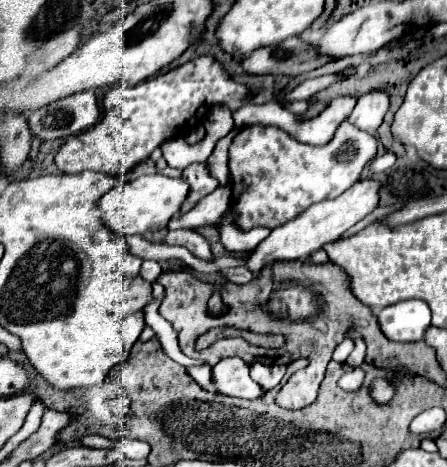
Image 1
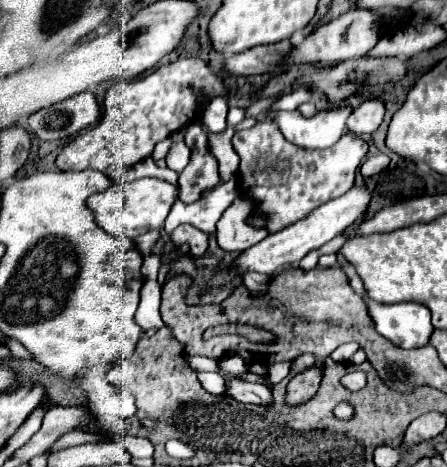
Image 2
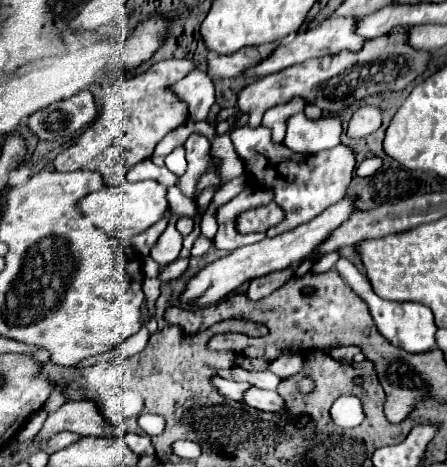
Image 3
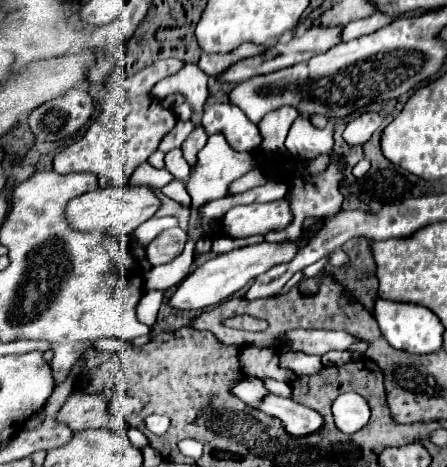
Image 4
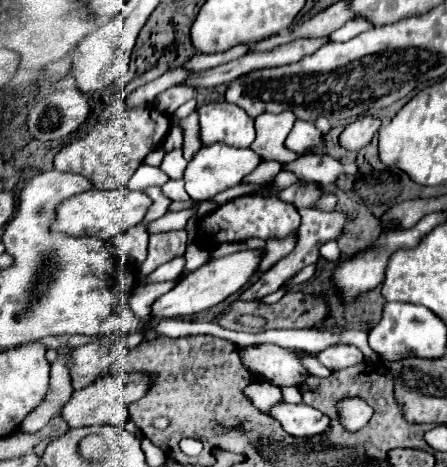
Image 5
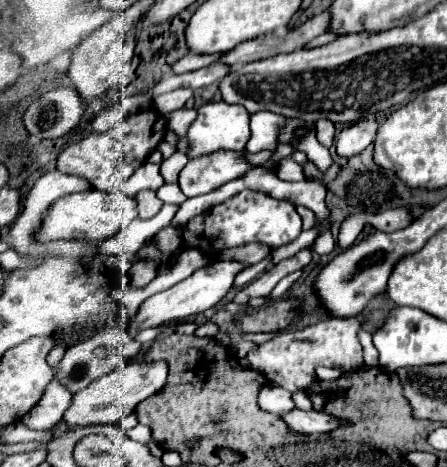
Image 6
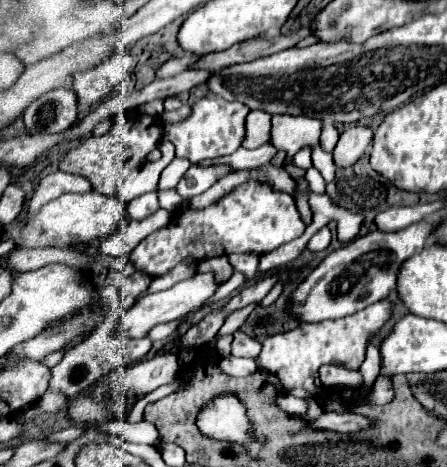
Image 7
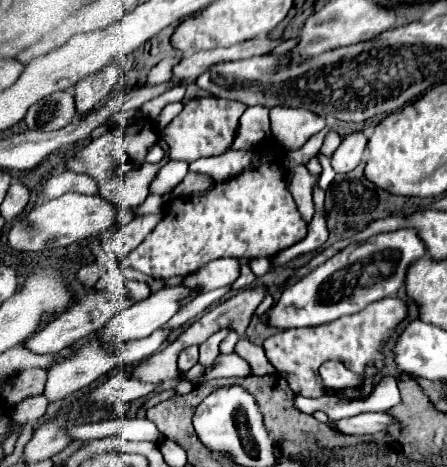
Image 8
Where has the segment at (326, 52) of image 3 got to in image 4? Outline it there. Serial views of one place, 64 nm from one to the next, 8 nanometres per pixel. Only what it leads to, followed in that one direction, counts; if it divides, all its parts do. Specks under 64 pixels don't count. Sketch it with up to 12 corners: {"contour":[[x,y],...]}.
{"contour":[[314,26],[288,44],[232,64],[218,80],[244,82],[328,52],[344,26]]}

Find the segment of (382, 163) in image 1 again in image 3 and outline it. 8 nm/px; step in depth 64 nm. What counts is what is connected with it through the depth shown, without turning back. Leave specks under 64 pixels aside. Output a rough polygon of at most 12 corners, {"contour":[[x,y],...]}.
{"contour":[[369,157],[356,168],[356,175],[368,177],[380,170],[382,158]]}

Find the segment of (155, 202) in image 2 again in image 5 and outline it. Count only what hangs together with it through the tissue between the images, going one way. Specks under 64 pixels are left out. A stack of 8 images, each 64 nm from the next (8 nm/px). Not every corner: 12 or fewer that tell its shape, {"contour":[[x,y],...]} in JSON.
{"contour":[[88,190],[60,204],[54,228],[112,240],[140,224],[146,192]]}

